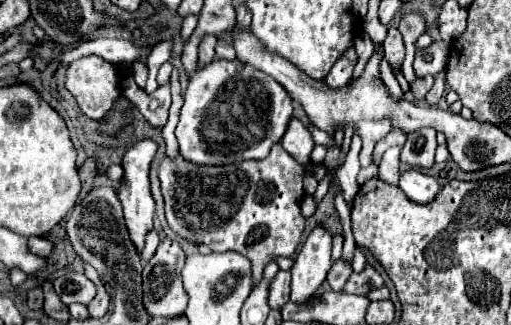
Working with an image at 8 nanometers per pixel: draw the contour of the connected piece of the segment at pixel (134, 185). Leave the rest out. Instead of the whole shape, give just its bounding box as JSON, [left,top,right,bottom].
[119,139,157,253]

